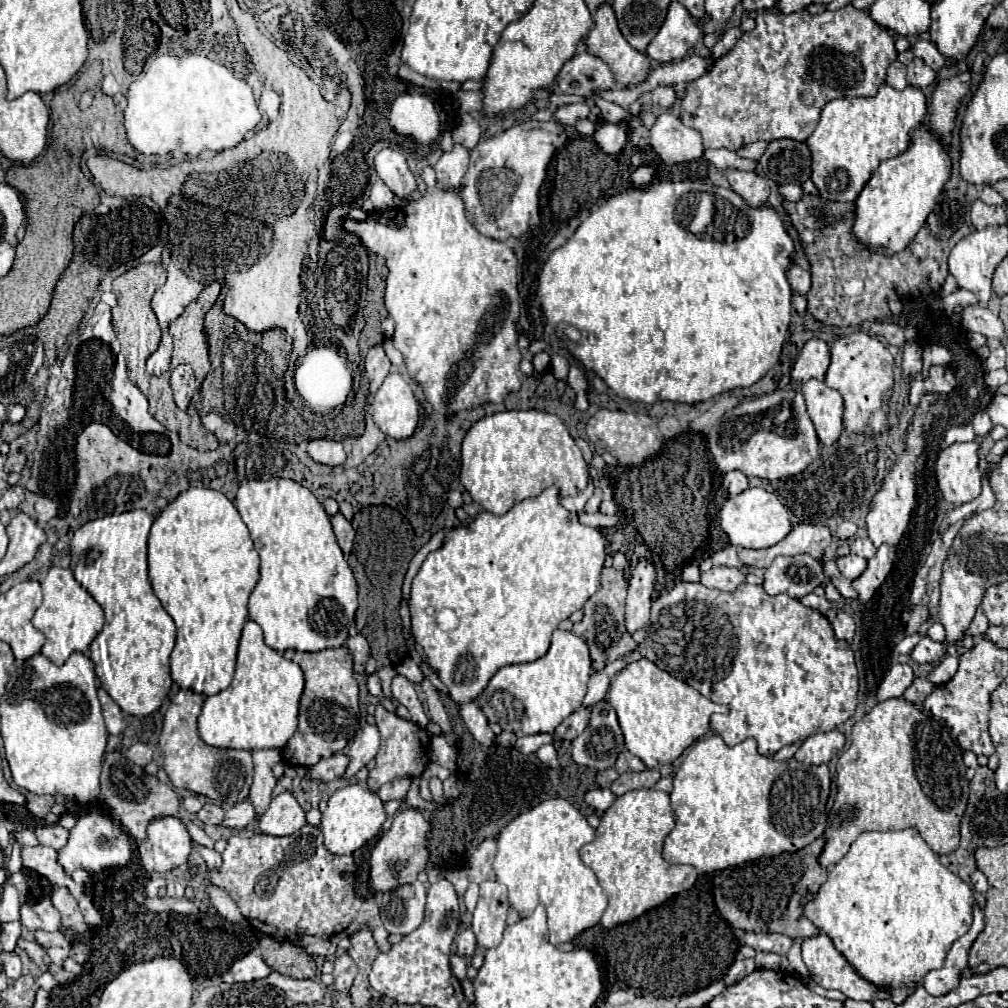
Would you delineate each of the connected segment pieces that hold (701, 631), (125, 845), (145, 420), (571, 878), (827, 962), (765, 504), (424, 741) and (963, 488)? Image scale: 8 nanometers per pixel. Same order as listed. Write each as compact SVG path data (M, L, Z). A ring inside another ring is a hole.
M676 583L670 591L662 593L654 603L652 603L652 617L650 617L650 627L646 635L646 659L650 659L656 667L662 667L662 671L674 675L676 679L682 679L696 691L700 691L704 697L712 699L714 703L722 703L730 707L730 713L726 715L724 721L724 731L720 733L728 745L736 745L744 741L746 737L754 737L758 741L758 753L764 757L772 757L778 749L786 745L794 745L798 741L804 741L806 737L818 733L818 731L832 731L838 725L842 725L848 717L852 717L856 709L856 697L858 697L858 673L856 673L856 663L854 663L854 653L848 647L848 643L842 643L836 639L834 629L830 627L830 621L820 613L810 607L804 607L798 599L792 599L788 595L766 595L762 585L748 585L742 583L734 593L724 593L716 589L708 589L702 583Z
M86 813L78 819L78 823L70 829L68 843L58 851L58 863L62 863L66 873L76 869L86 869L88 873L98 873L106 867L126 865L132 857L132 837L116 827L108 817L100 813Z
M116 367L112 373L112 409L118 417L122 417L136 433L162 433L166 431L162 423L158 423L148 413L146 395L128 379L126 367Z
M546 799L540 805L532 807L530 811L518 815L514 821L510 821L502 833L498 835L498 853L494 857L494 873L496 873L496 881L508 887L508 901L510 907L514 907L520 917L530 915L536 905L544 905L548 911L548 931L550 931L550 943L560 947L566 941L572 941L578 933L582 933L584 929L594 927L606 905L606 893L602 891L602 887L598 885L598 879L594 875L592 869L588 869L578 851L582 845L594 841L596 833L594 829L588 825L586 817L574 807L570 805L566 799Z
M820 933L816 937L810 937L810 939L804 939L802 941L802 959L808 967L808 973L810 977L822 985L824 989L838 989L842 991L846 997L850 999L856 999L856 1001L874 1001L874 999L890 999L890 993L868 983L866 979L862 979L854 969L852 965L836 951L836 947L832 945L830 937L826 933Z
M760 487L746 489L740 495L730 497L720 509L720 525L732 545L750 547L750 549L772 547L778 541L782 541L792 529L792 523L788 519L788 509L778 501L774 493L768 493Z
M376 705L376 727L380 731L380 751L376 755L376 767L368 775L368 787L378 791L384 783L402 779L402 777L420 777L430 761L430 737L428 733L412 721L398 717L396 713L386 711L382 705Z
M982 437L968 443L952 443L938 455L936 479L944 500L954 505L974 501L980 495L978 447Z

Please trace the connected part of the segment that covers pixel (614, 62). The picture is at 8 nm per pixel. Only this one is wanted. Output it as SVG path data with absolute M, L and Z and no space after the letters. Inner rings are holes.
M604 3L602 7L598 7L596 13L594 13L594 23L596 23L594 29L592 29L592 31L588 33L588 37L586 37L588 51L590 51L592 55L600 57L604 63L608 63L608 67L610 67L612 73L614 73L614 79L616 79L622 87L626 87L626 85L638 85L638 83L646 81L648 75L650 75L650 59L648 59L648 55L644 55L644 53L636 51L634 47L630 47L628 41L622 37L620 29L618 29L618 23L616 23L616 17L614 17L612 5ZM644 65L646 65L646 73L644 73Z

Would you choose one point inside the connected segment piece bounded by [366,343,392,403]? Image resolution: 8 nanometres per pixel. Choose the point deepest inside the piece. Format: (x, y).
(378, 365)

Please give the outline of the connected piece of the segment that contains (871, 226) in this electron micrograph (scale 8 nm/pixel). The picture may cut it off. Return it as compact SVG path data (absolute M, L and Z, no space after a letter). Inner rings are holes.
M920 123L914 131L910 131L908 149L898 157L882 161L858 195L854 221L856 237L874 251L902 251L926 223L926 217L938 203L950 173L952 159L948 147L934 131L930 131L928 123Z

